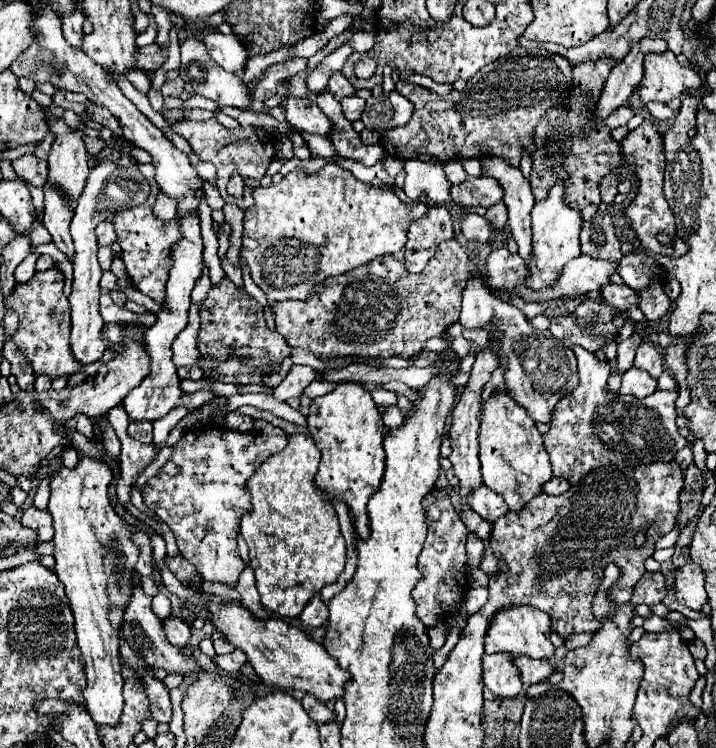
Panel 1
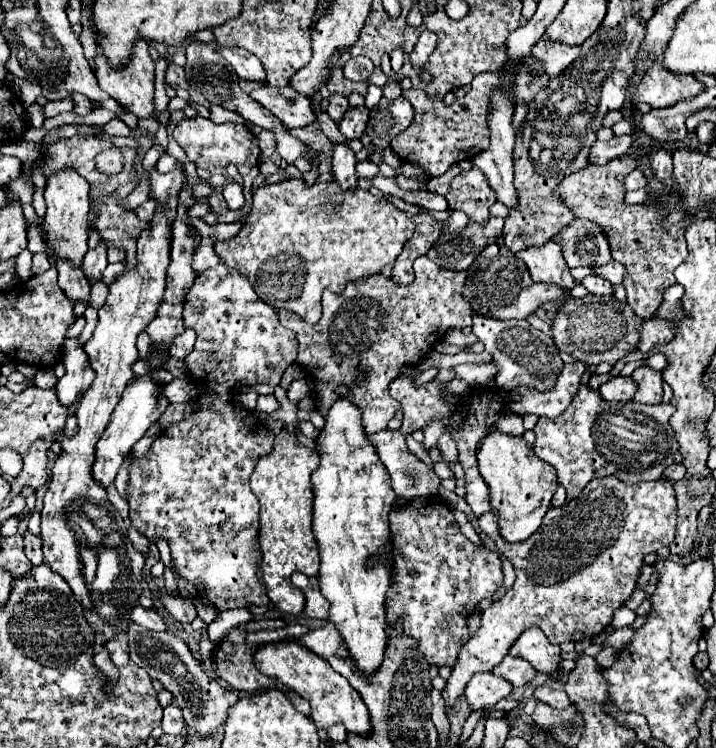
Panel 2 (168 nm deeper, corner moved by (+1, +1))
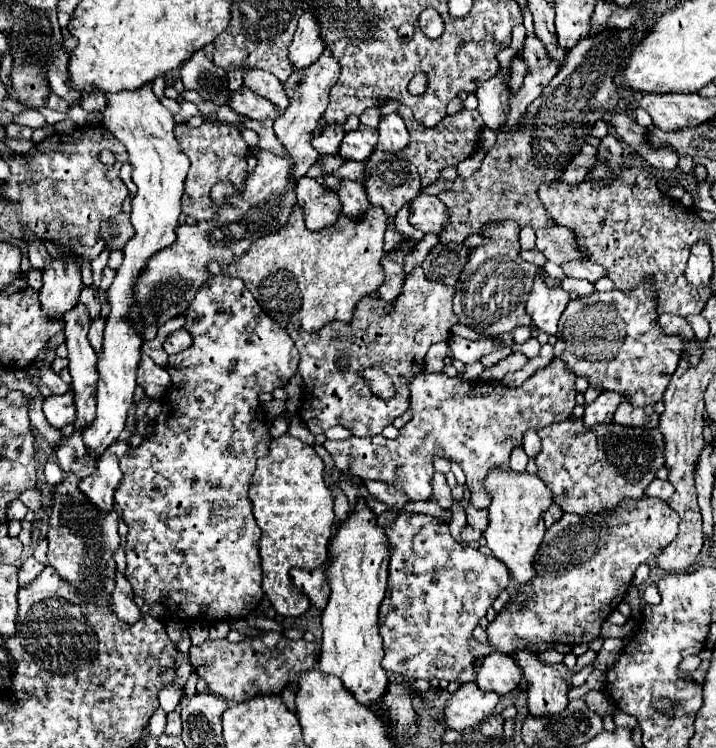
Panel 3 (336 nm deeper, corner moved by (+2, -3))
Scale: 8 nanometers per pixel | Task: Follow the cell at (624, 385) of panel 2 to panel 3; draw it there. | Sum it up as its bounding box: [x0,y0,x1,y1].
[584,390,622,428]

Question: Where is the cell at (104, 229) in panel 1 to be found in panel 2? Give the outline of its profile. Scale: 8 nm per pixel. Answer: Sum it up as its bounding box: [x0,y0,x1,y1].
[83,242,107,282]

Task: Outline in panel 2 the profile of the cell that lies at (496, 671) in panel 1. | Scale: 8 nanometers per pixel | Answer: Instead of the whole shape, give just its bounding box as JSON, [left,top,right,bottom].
[465,672,511,712]

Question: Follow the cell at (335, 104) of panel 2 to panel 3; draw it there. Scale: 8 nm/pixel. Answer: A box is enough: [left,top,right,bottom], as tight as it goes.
[312,124,344,156]

